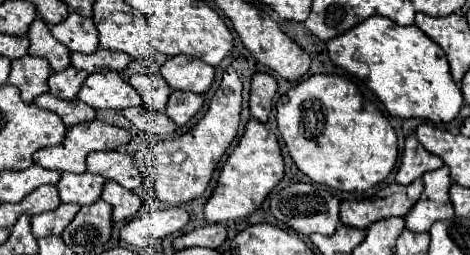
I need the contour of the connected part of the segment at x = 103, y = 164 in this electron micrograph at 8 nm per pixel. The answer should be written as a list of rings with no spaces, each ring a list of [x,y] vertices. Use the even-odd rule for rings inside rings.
[[[120,151],[88,153],[86,167],[90,173],[98,173],[106,179],[112,179],[122,187],[126,187],[128,191],[134,191],[142,183],[142,175],[134,167],[132,157],[128,153],[120,153]]]

